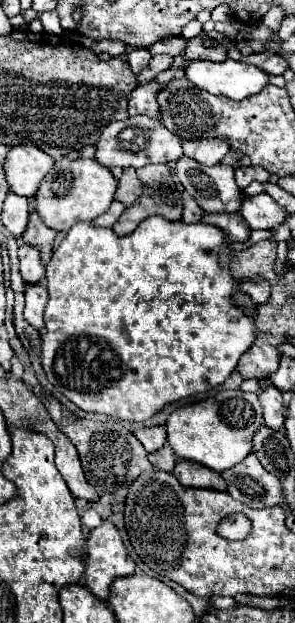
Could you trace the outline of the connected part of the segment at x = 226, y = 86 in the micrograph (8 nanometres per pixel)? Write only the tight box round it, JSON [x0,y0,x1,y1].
[185,59,269,101]

